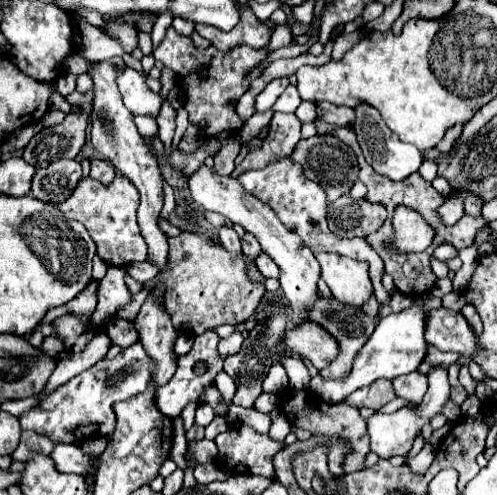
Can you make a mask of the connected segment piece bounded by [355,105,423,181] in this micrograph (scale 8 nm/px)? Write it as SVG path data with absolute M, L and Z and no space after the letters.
M359 105L359 109L355 109L357 113L357 121L355 121L355 133L357 133L357 141L363 149L363 155L367 159L367 163L373 167L375 173L389 177L391 181L403 181L405 177L409 177L411 173L415 173L421 163L423 163L423 155L421 151L411 145L411 143L403 143L399 141L385 125L385 121L379 117L379 113L375 113L375 109L367 107L367 105Z

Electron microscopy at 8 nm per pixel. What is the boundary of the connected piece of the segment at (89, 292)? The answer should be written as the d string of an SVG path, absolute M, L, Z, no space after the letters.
M93 281L87 289L83 289L83 293L79 293L79 297L67 303L69 311L75 315L91 315L97 307L97 289L99 289L99 283Z

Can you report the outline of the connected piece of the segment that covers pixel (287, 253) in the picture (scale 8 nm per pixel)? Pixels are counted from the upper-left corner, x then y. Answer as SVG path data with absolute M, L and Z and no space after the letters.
M201 165L197 173L189 177L189 191L193 201L205 209L205 211L217 211L235 225L241 225L247 233L251 233L261 249L277 263L279 267L279 283L289 299L291 305L291 323L299 325L307 321L307 313L311 309L311 303L315 303L315 291L319 281L319 263L315 261L315 255L311 249L305 247L305 243L297 237L297 233L289 231L273 213L273 209L265 203L261 203L257 197L247 193L239 181L233 181L231 177L219 177L213 173L213 167Z

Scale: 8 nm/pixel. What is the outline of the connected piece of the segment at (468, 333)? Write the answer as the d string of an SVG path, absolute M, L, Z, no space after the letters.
M431 309L425 317L425 341L441 351L455 351L473 357L477 335L465 317L451 309Z

